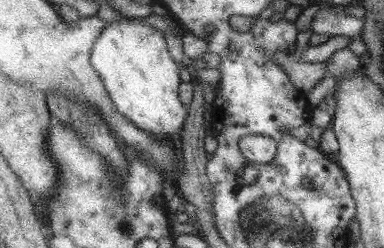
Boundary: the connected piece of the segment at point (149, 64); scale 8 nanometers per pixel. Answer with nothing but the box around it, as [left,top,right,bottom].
[89,18,188,145]

